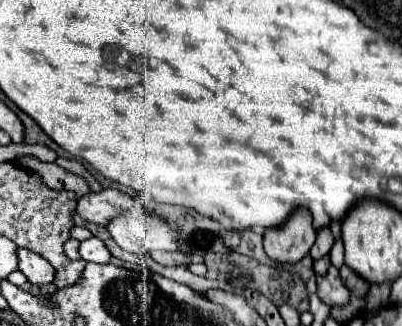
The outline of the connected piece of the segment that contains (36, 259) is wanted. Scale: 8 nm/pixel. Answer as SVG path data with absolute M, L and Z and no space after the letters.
M19 247L17 259L19 259L19 269L29 279L29 283L41 287L41 285L49 285L53 281L53 275L55 275L53 267L41 255L37 255L25 247Z

